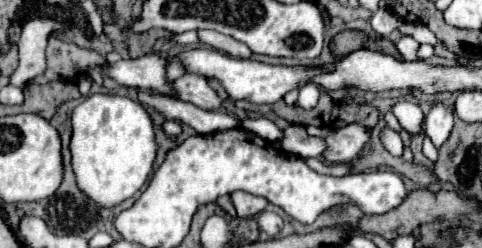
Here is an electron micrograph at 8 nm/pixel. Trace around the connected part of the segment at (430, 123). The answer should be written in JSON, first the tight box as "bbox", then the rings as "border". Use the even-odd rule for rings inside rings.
{"bbox":[424,104,454,146],"border":[[[434,104],[424,118],[424,130],[432,138],[434,146],[442,146],[452,130],[454,114],[444,104]]]}

